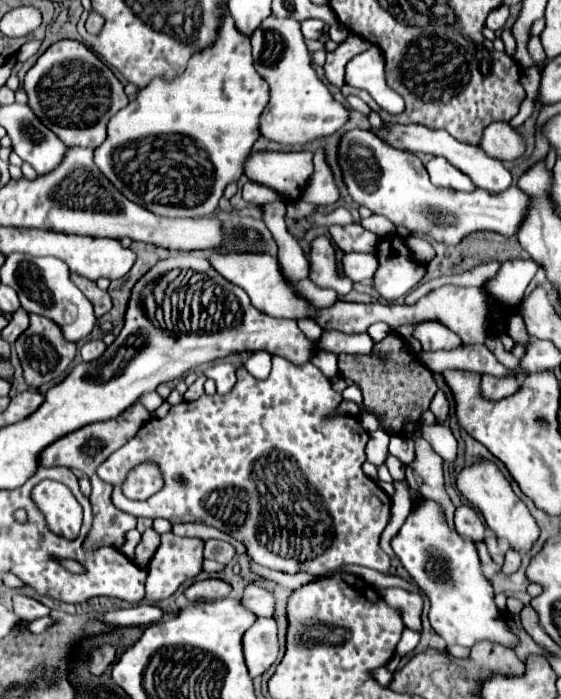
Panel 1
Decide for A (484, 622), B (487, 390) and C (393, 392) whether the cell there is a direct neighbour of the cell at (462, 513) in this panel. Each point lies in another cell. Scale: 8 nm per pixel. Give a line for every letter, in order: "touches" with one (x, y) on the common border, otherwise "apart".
A: touches (464, 537)
B: apart
C: apart

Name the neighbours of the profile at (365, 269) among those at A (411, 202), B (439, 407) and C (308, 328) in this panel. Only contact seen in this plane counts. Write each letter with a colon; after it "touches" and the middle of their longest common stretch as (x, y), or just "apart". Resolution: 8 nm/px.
A: apart
B: apart
C: apart

